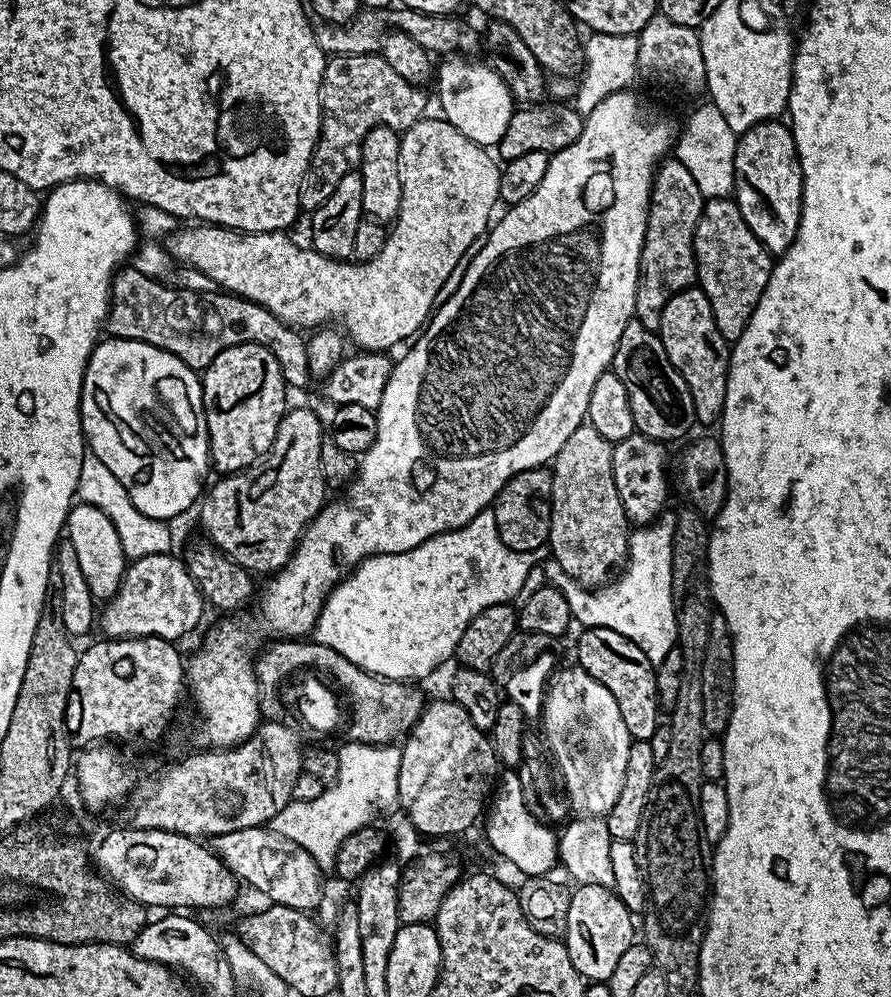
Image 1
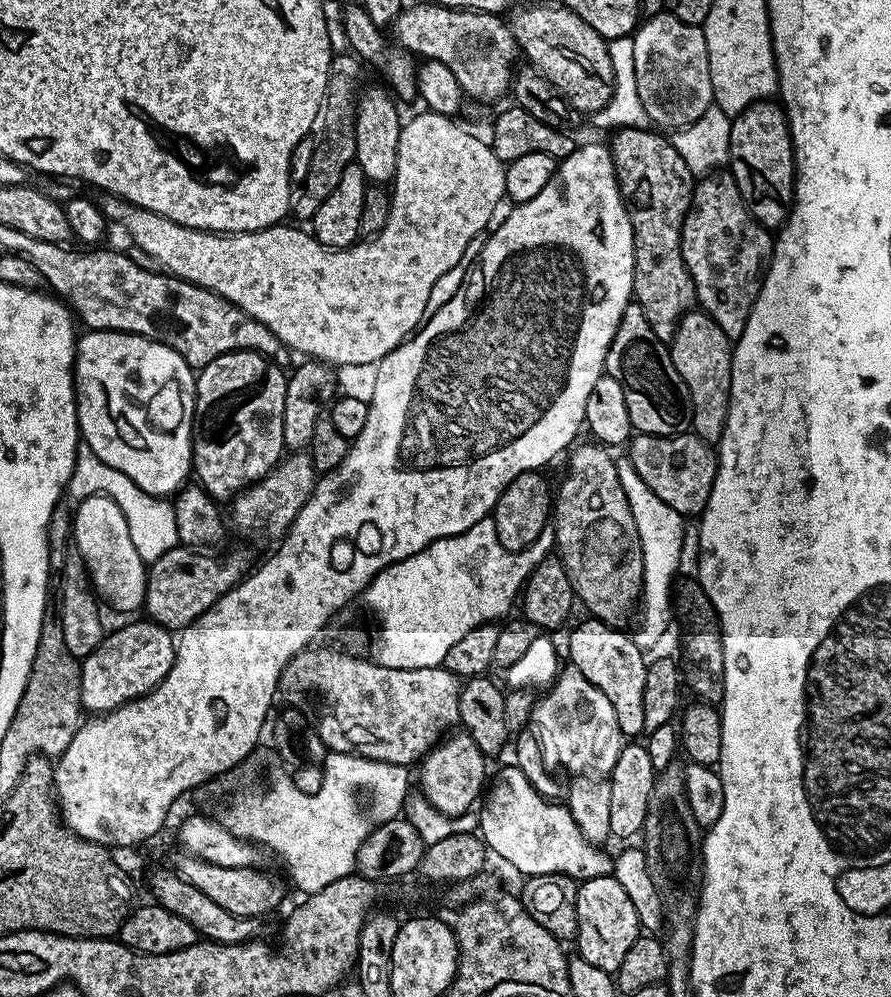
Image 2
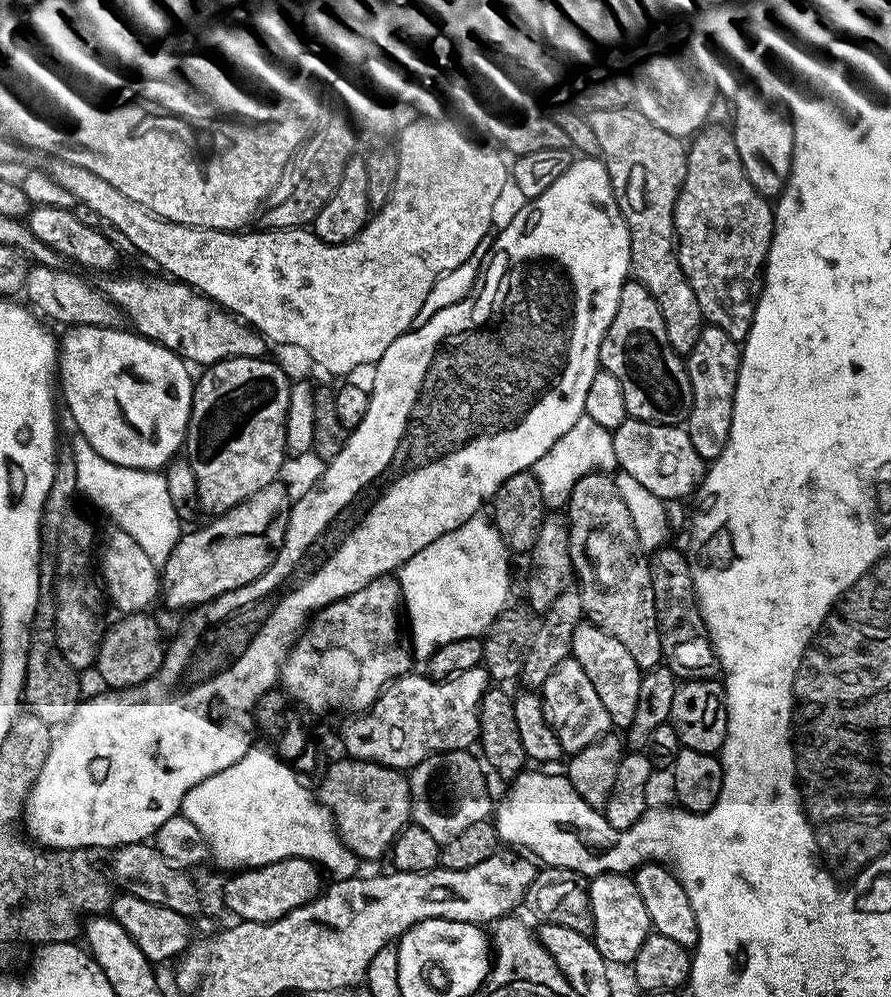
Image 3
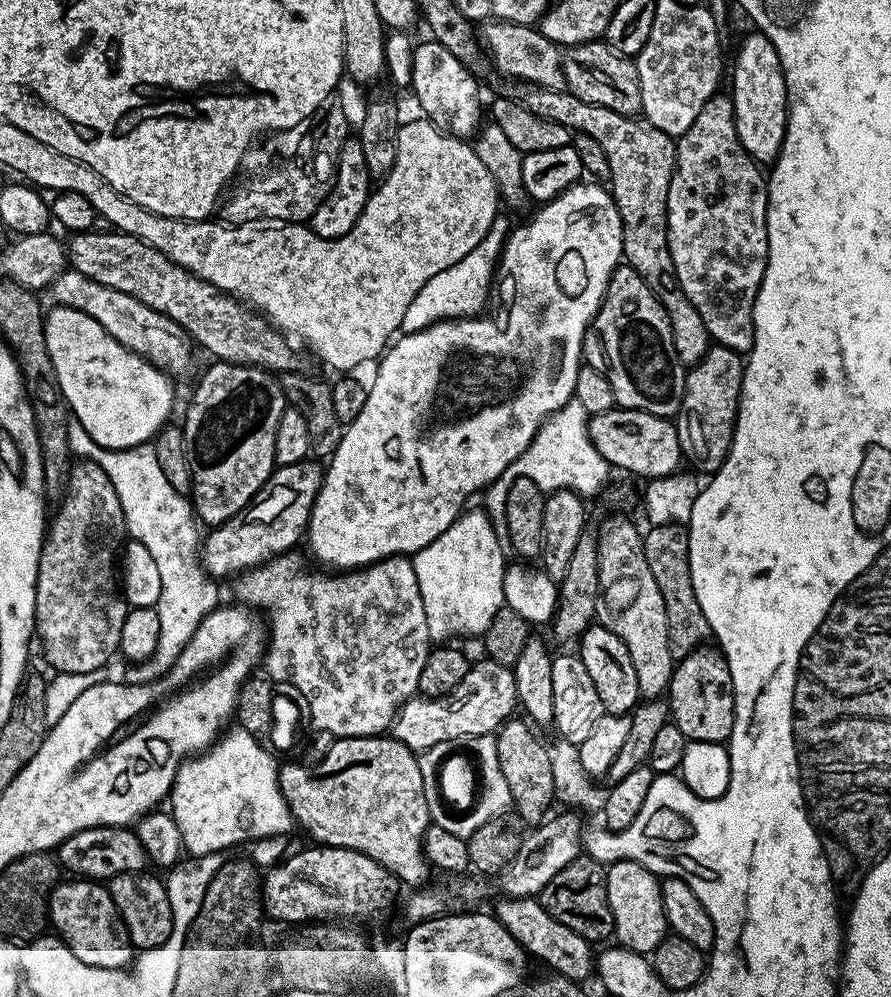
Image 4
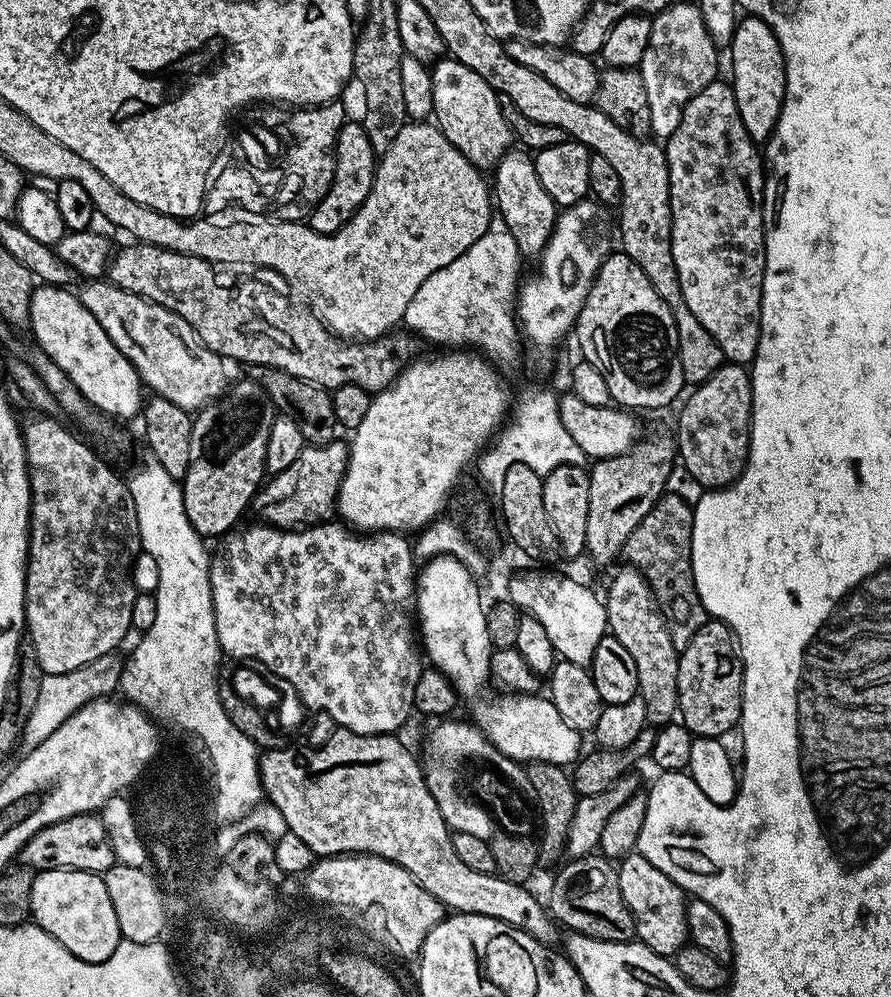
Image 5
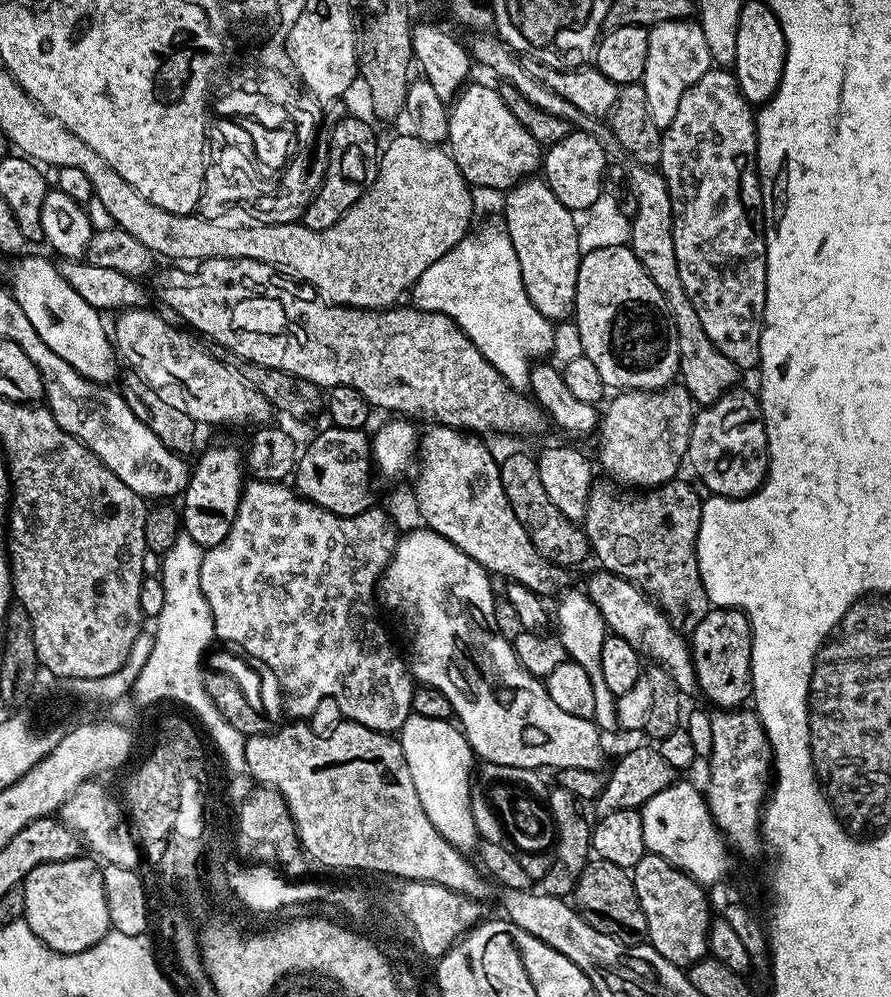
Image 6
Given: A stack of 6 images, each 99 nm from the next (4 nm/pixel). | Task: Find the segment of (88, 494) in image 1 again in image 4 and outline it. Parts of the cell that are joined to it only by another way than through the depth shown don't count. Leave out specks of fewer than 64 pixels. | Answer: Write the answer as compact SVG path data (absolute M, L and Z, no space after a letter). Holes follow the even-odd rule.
M72 418L69 422L69 446L73 457L93 460L102 466L102 470L106 470L106 478L114 482L114 490L118 490L118 500L122 502L127 535L146 546L158 566L159 577L162 578L161 597L155 604L158 646L154 646L146 660L133 663L126 676L127 683L149 684L172 669L178 654L182 654L190 638L194 638L202 618L206 618L221 603L220 592L216 589L217 581L204 571L202 532L199 532L197 517L191 503L178 494L178 490L170 486L166 474L162 474L156 449L151 443L126 450L103 448Z

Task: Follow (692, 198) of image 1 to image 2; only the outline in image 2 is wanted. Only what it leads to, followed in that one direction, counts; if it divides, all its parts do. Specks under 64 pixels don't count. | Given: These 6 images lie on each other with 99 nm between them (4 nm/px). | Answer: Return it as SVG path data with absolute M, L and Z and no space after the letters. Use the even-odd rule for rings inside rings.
M623 127L610 140L610 151L634 234L632 294L635 303L642 306L650 330L654 330L660 340L671 342L678 322L693 311L696 304L694 282L686 270L680 249L680 235L692 201L694 177L690 166L682 162L682 154L674 150L671 139L659 134L664 135L656 130Z

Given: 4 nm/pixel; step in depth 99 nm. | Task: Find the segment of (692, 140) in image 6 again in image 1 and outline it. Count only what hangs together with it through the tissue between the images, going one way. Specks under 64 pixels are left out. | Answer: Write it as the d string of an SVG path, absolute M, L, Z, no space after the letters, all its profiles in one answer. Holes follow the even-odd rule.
M721 198L719 200L705 199L704 213L698 218L698 226L694 230L692 249L694 250L694 258L696 259L698 286L704 291L706 298L710 298L710 310L714 310L714 322L718 322L718 334L722 334L722 338L729 342L742 338L742 334L750 322L750 314L754 314L754 306L758 302L758 298L762 298L762 290L766 290L766 286L770 282L770 274L772 273L772 265L774 263L773 253L768 252L766 246L762 246L762 242L758 242L758 238L754 238L754 230L750 230L750 226L746 226L746 218L742 218L740 208L737 206L735 199L732 198Z

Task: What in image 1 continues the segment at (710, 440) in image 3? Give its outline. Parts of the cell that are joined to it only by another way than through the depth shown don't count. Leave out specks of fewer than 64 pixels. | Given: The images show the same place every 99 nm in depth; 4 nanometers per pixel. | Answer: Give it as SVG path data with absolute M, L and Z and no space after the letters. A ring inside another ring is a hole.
M699 286L683 288L666 302L658 335L666 350L666 358L670 358L670 366L682 374L686 390L690 390L696 424L715 425L724 415L730 344L718 334L718 322L714 322L714 310L710 310L710 298L706 298Z

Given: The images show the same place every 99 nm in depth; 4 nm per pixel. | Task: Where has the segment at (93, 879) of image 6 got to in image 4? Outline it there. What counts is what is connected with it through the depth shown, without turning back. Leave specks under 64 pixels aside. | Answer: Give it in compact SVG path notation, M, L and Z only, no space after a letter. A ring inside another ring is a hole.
M68 878L68 880L63 884L63 882L57 883L53 887L52 891L47 894L47 915L50 917L50 924L53 928L56 927L60 931L59 939L63 943L67 944L68 948L73 952L74 955L79 958L82 962L86 962L91 968L124 968L125 966L131 965L134 960L134 949L132 947L131 940L128 939L128 931L126 926L122 923L118 923L118 913L114 902L112 901L112 895L109 894L107 887L103 883L93 882L87 878Z

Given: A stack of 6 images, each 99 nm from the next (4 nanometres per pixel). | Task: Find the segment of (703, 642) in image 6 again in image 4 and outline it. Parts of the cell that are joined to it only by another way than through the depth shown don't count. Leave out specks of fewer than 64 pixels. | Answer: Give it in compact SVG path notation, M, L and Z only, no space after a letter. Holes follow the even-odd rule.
M701 646L673 667L668 683L666 703L671 723L676 724L686 740L701 740L719 744L727 741L734 726L734 686L730 666L719 647Z

